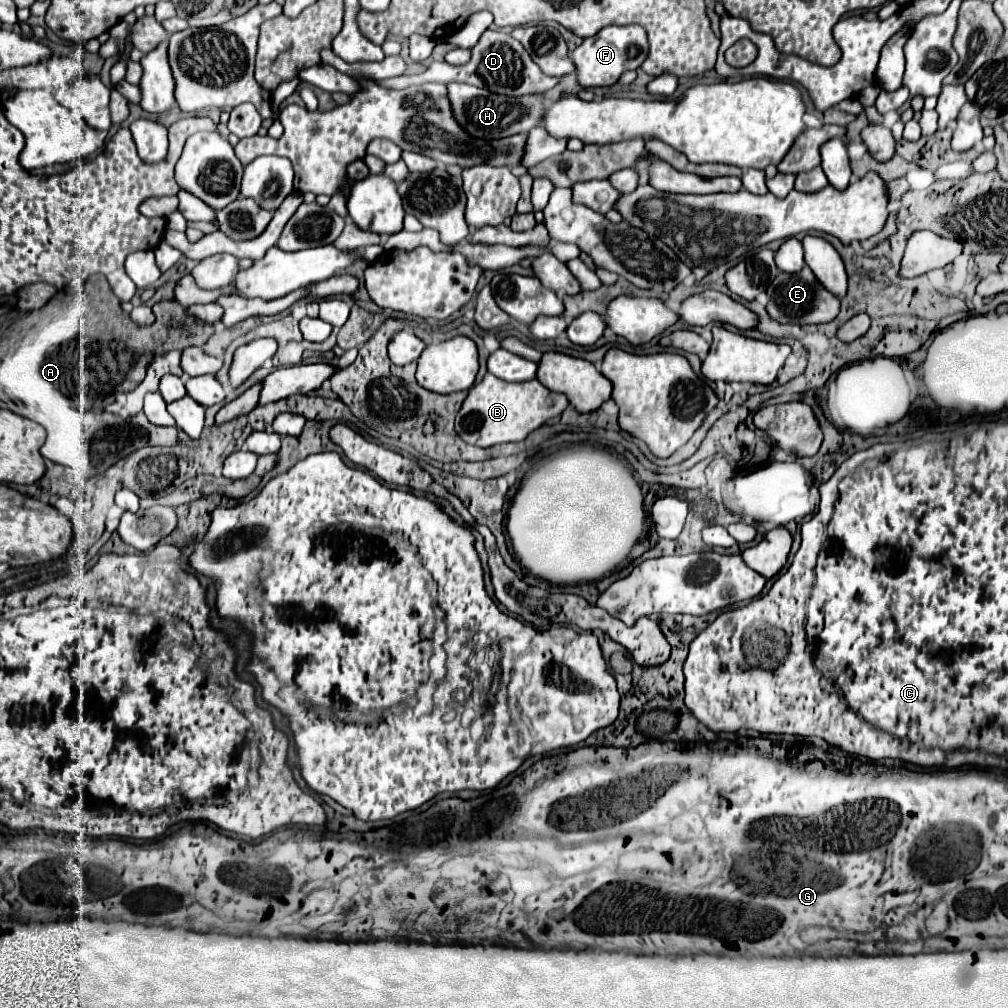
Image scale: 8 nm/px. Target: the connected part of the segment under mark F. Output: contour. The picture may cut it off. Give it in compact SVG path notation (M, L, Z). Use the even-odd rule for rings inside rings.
M639 24L627 26L607 26L591 38L585 38L581 46L571 52L571 60L577 66L579 84L585 88L593 86L613 86L623 72L637 70L649 54L647 34Z

